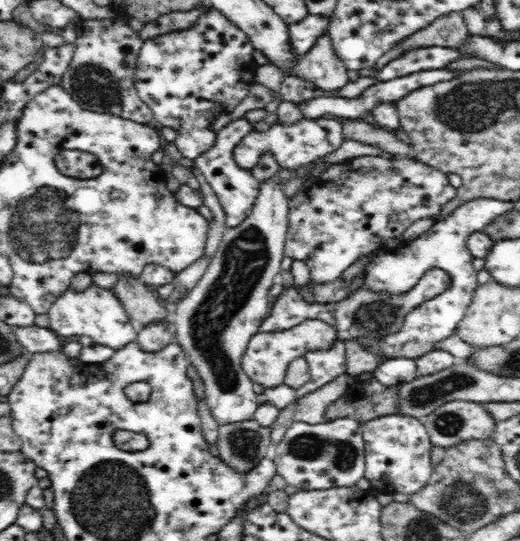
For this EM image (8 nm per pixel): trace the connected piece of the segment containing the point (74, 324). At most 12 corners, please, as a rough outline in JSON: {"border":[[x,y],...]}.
{"border":[[110,289],[64,290],[48,312],[58,336],[116,351],[139,328]]}

